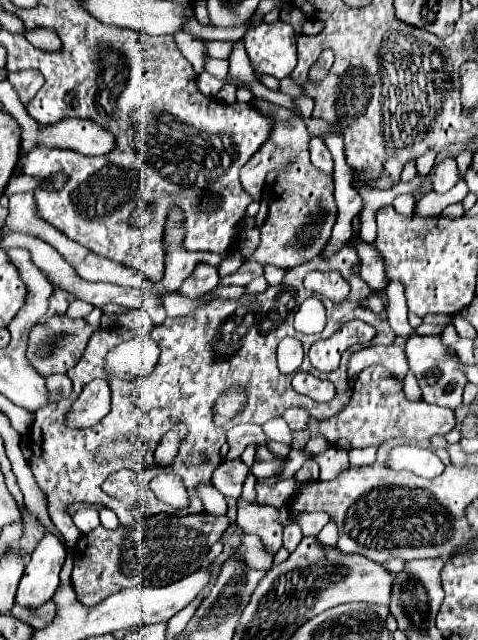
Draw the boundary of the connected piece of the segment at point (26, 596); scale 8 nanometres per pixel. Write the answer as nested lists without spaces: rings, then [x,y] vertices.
[[[45,534],[25,566],[17,590],[17,604],[39,608],[49,602],[59,586],[59,572],[65,560],[65,546],[57,536]]]

